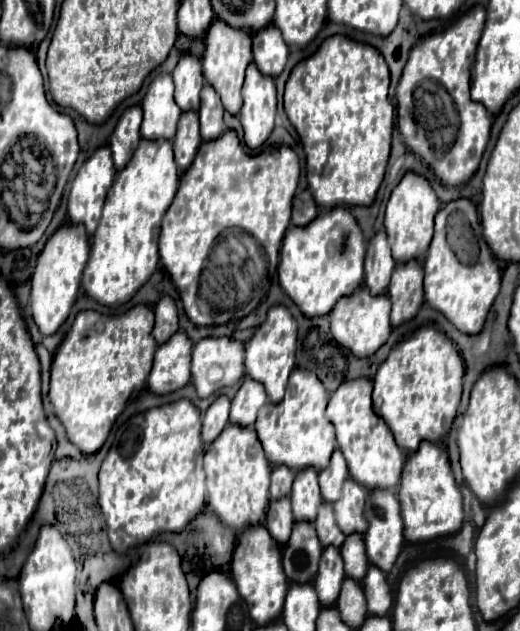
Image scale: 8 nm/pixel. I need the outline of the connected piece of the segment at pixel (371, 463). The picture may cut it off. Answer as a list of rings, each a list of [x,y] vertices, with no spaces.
[[[368,379],[346,381],[340,385],[338,391],[332,393],[328,401],[326,417],[336,427],[338,449],[342,451],[348,463],[350,477],[370,491],[374,491],[376,487],[394,489],[400,483],[400,471],[404,467],[406,455],[400,451],[400,447],[392,439],[388,425],[372,411],[370,395],[372,395],[372,381]]]

